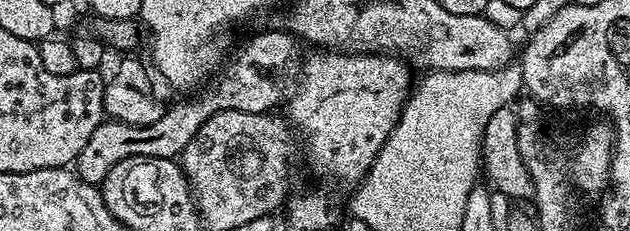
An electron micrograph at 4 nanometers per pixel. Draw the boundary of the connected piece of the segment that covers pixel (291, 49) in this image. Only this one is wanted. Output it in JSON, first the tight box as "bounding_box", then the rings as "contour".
{"bounding_box":[77,30,300,185],"contour":[[[273,30],[262,31],[259,35],[252,36],[247,41],[246,48],[235,53],[234,60],[230,64],[227,62],[201,90],[194,93],[199,95],[194,95],[191,99],[176,104],[175,107],[167,106],[160,121],[152,125],[128,125],[118,119],[107,118],[96,129],[96,133],[88,137],[88,145],[84,145],[84,149],[78,154],[77,175],[86,183],[101,185],[108,169],[112,169],[112,165],[120,165],[120,161],[128,157],[174,159],[181,156],[188,141],[196,137],[200,125],[204,125],[204,121],[208,121],[208,117],[216,113],[243,111],[264,115],[273,112],[275,110],[273,107],[277,103],[285,104],[288,99],[286,74],[290,71],[290,63],[299,62],[300,54],[298,55],[297,47],[299,44],[290,32]]]}

